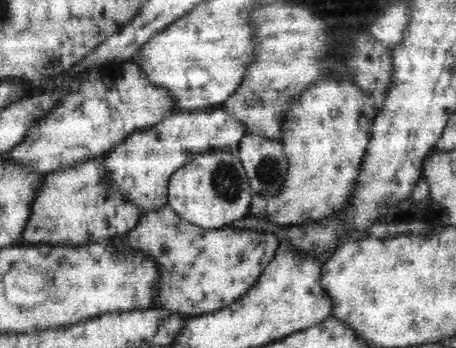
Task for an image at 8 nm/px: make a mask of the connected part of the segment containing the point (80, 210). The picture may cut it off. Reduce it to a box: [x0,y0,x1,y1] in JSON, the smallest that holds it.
[17,158,144,248]

